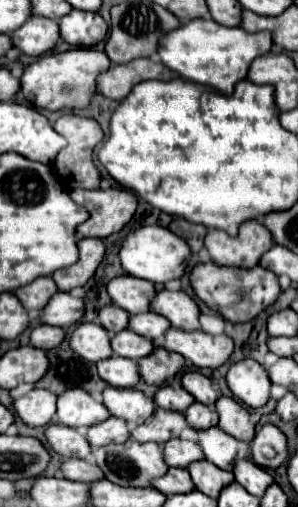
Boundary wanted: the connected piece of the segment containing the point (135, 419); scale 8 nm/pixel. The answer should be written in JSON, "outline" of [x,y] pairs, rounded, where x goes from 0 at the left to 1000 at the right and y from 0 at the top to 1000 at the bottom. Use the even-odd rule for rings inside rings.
{"outline":[[[362,761],[349,773],[349,801],[362,805],[362,813],[389,824],[409,824],[430,832],[430,840],[470,840],[483,836],[523,797],[510,785],[483,781],[477,773],[450,769],[450,765],[376,765]]]}

